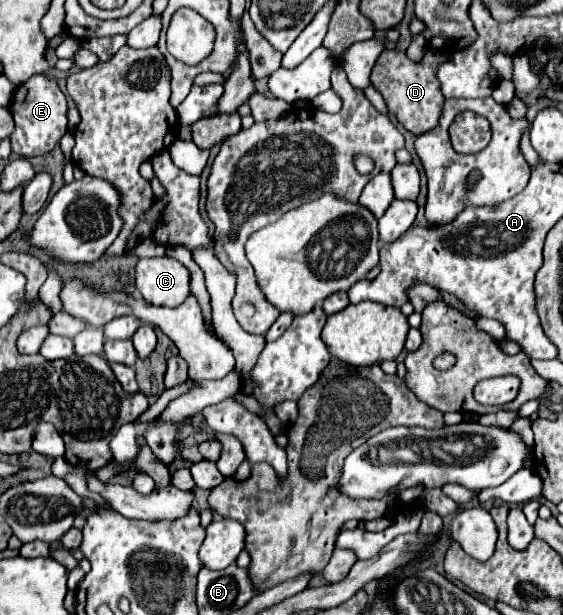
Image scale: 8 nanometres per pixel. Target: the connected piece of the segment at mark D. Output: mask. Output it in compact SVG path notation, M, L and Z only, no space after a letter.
M432 48L426 50L426 54L420 62L408 60L404 52L384 50L372 68L370 82L382 94L388 110L398 118L398 122L408 132L412 132L416 136L432 130L442 116L444 96L442 96L442 90L440 90L440 84L436 78L436 71L437 67L446 60L446 55L443 52Z

